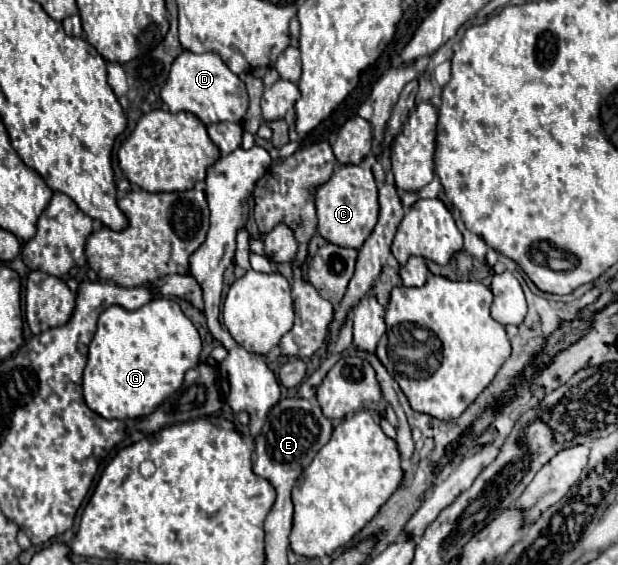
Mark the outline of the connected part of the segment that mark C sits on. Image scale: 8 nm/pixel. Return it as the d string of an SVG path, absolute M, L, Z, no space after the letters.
M344 165L340 167L330 181L318 187L316 193L316 213L318 213L318 231L320 235L340 247L360 249L368 235L374 231L378 223L378 189L370 169L360 165Z

